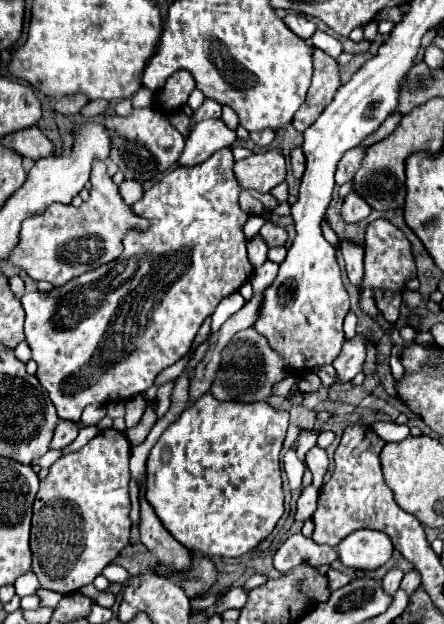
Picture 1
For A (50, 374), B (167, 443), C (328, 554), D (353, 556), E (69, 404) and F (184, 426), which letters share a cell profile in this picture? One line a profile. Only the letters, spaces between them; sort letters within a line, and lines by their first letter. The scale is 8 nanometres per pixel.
A E
B F
C
D

